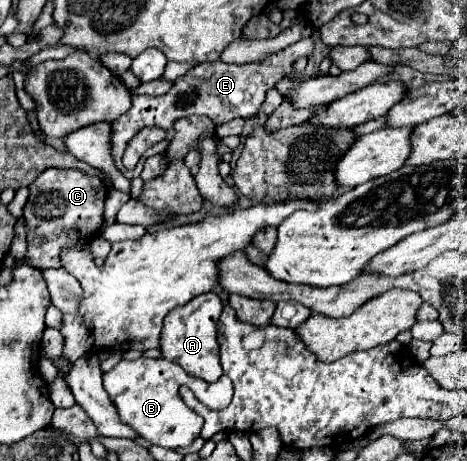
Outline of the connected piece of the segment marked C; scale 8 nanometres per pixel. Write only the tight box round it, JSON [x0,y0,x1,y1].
[23,168,107,270]

